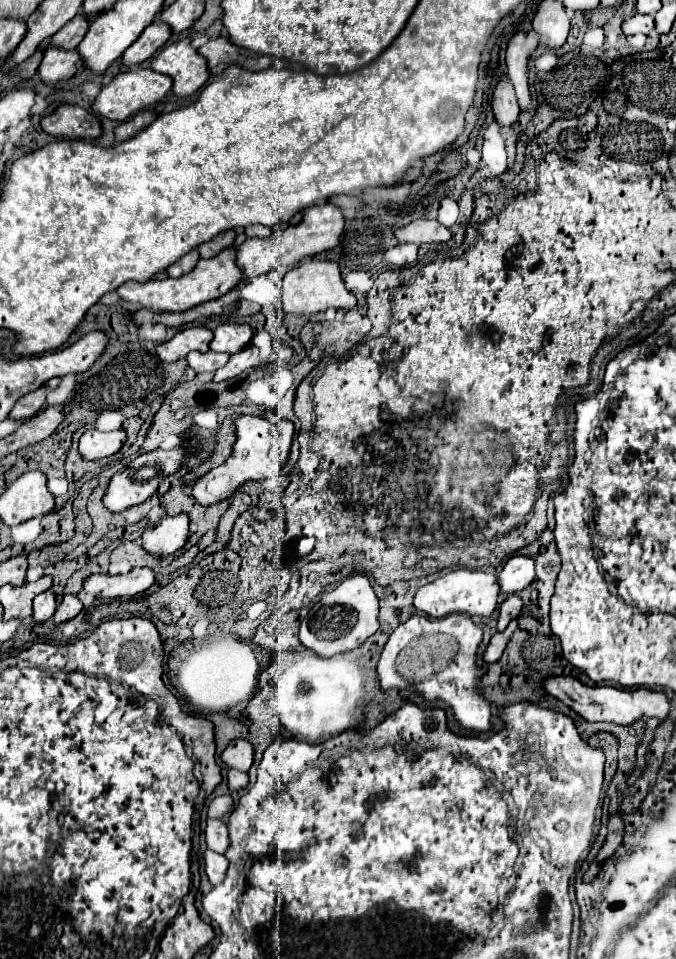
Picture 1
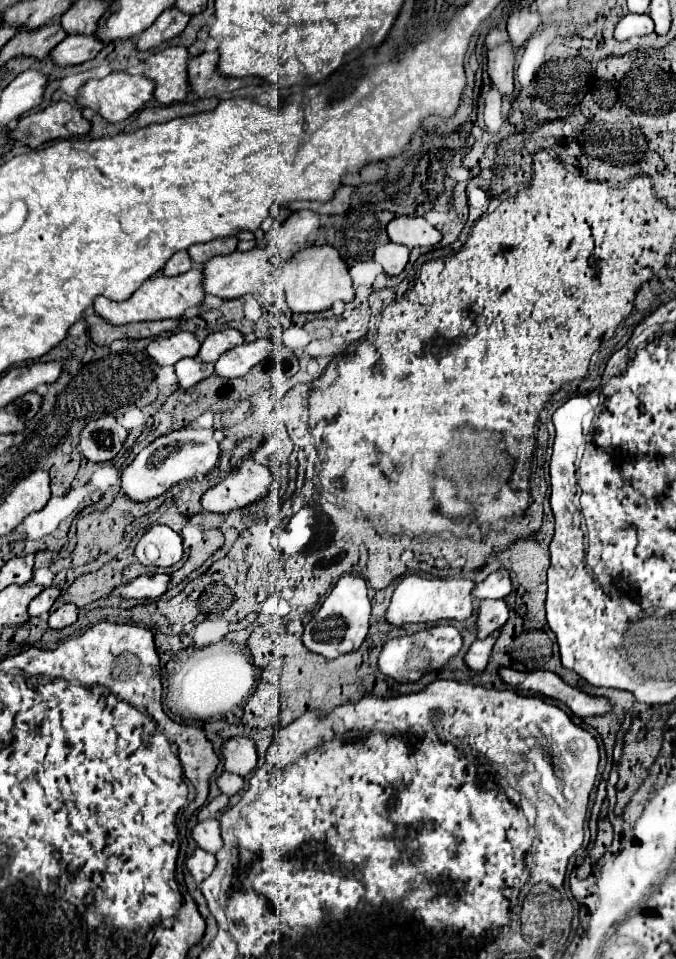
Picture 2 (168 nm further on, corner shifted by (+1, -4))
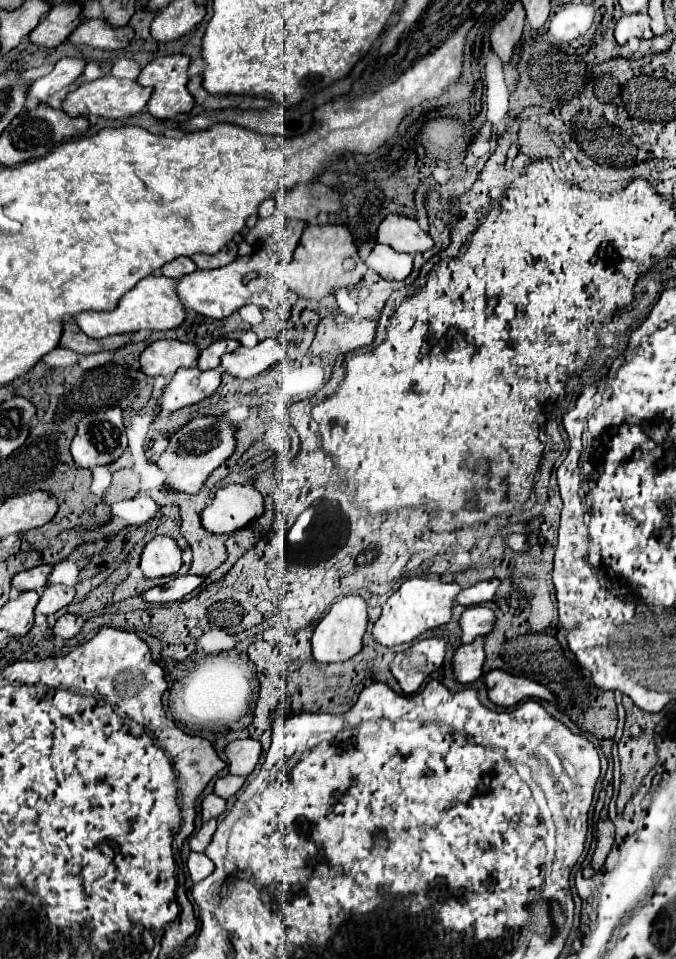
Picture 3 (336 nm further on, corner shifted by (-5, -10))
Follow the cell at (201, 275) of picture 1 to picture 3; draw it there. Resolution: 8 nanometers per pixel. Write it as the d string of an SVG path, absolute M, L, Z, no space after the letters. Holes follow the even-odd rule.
M147 276L145 280L137 282L133 290L129 290L115 310L109 312L79 312L73 316L75 324L89 336L89 338L105 338L111 334L131 334L139 330L171 330L177 328L183 318L185 310L175 294L175 280L165 276Z

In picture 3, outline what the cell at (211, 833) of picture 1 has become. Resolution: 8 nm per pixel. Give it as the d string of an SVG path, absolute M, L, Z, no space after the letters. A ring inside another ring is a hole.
M217 820L203 822L201 830L189 838L191 850L193 850L193 852L205 852L205 848L209 846L209 842L211 842L211 838L213 838L213 834L215 834L215 828L217 828Z

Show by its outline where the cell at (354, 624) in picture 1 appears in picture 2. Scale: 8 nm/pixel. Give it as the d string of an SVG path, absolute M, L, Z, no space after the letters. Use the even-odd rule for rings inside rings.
M343 576L327 596L327 600L321 604L321 608L313 614L309 624L303 632L303 644L315 652L325 656L327 660L335 660L341 654L355 652L367 632L369 632L369 614L371 614L371 602L367 596L367 584L361 576Z

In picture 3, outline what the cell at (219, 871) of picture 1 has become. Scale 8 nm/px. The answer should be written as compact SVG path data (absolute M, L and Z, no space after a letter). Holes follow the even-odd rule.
M191 852L189 858L187 858L187 870L189 870L191 880L193 882L199 882L199 880L207 878L215 870L215 866L213 866L213 862L205 854Z

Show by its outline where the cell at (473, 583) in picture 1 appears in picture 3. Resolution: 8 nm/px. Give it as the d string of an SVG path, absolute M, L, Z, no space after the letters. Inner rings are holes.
M407 578L395 594L383 604L383 612L373 626L373 636L381 646L399 646L413 642L425 630L433 630L451 620L451 610L455 596L461 592L461 586L455 582L439 582L425 578Z

